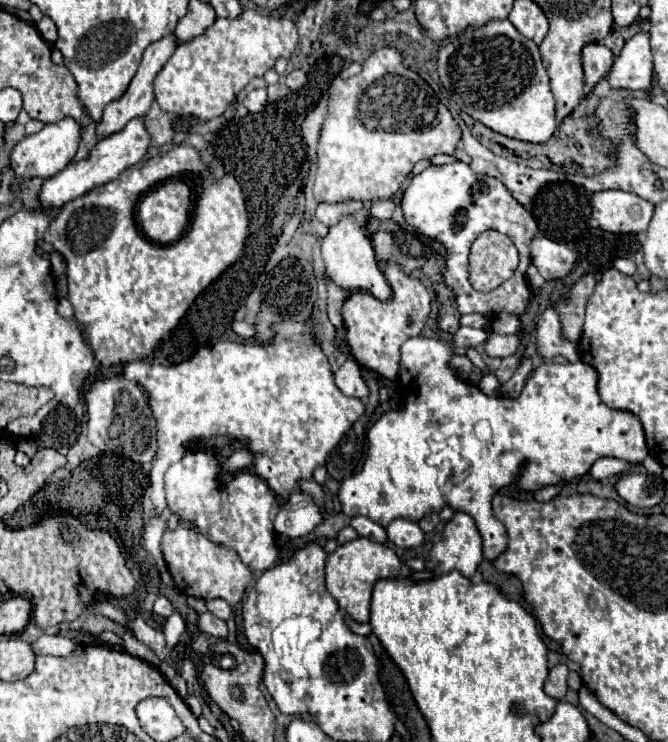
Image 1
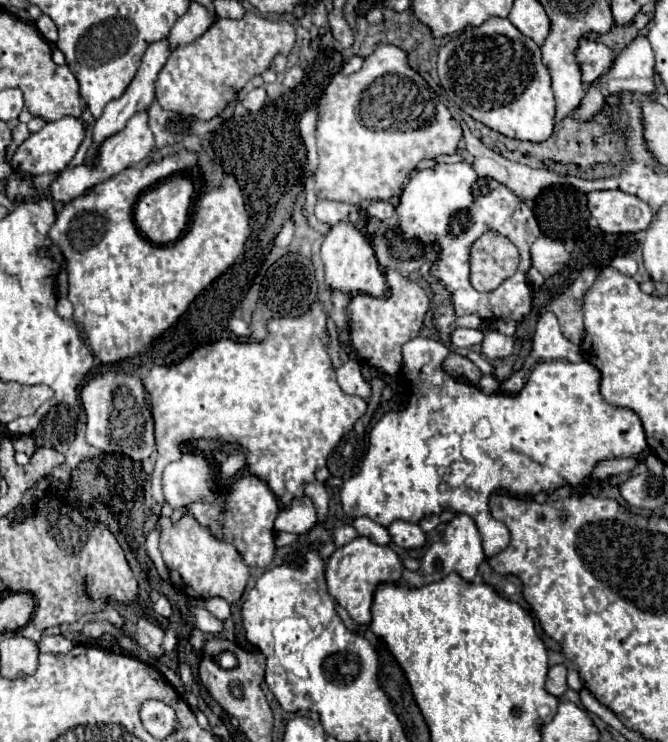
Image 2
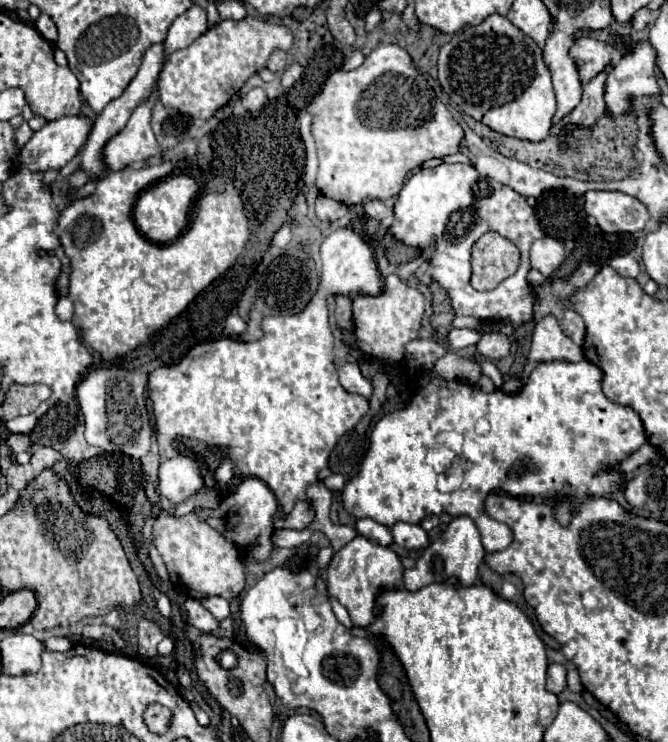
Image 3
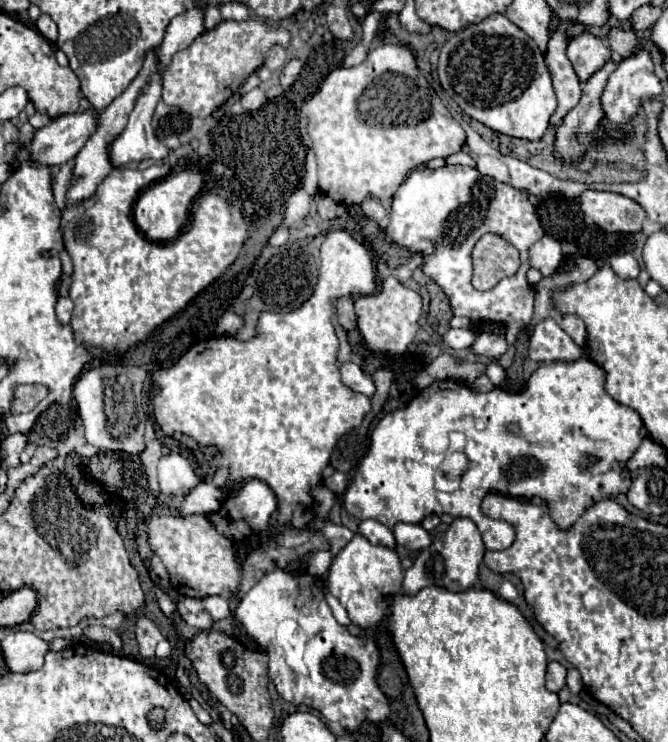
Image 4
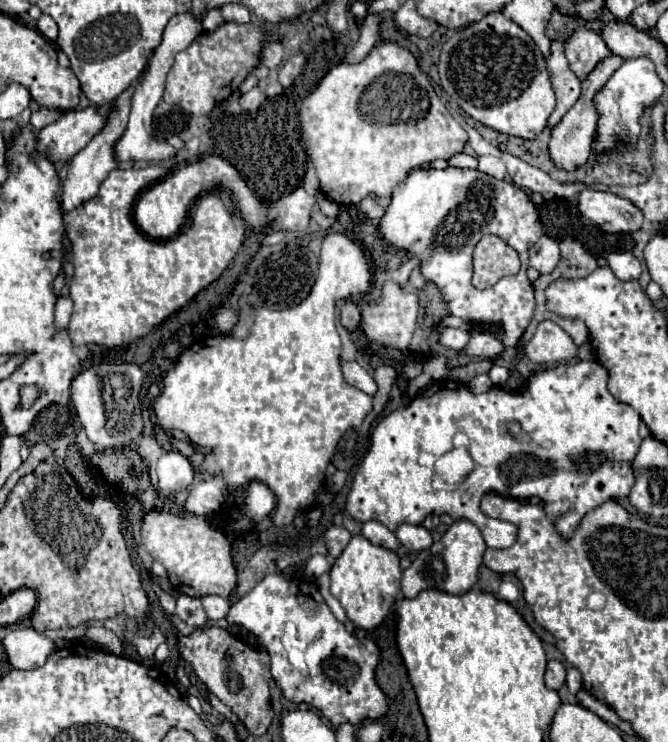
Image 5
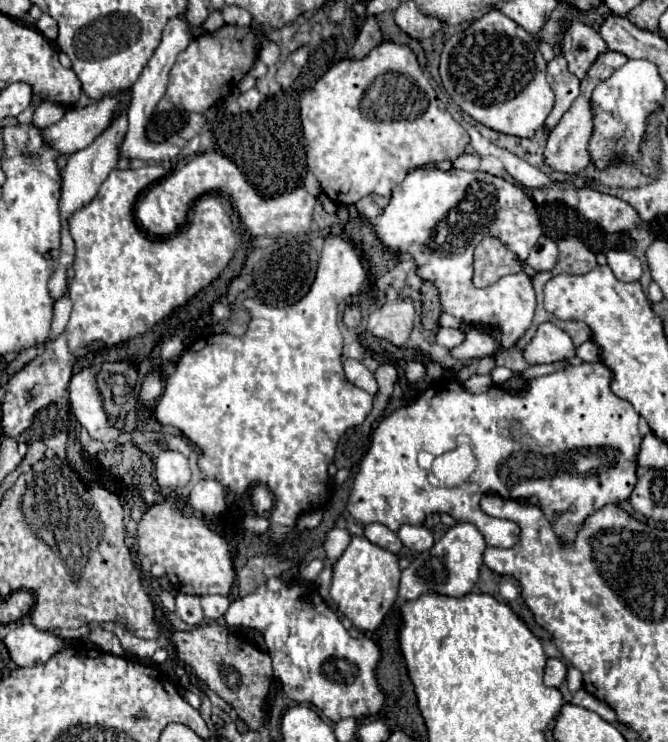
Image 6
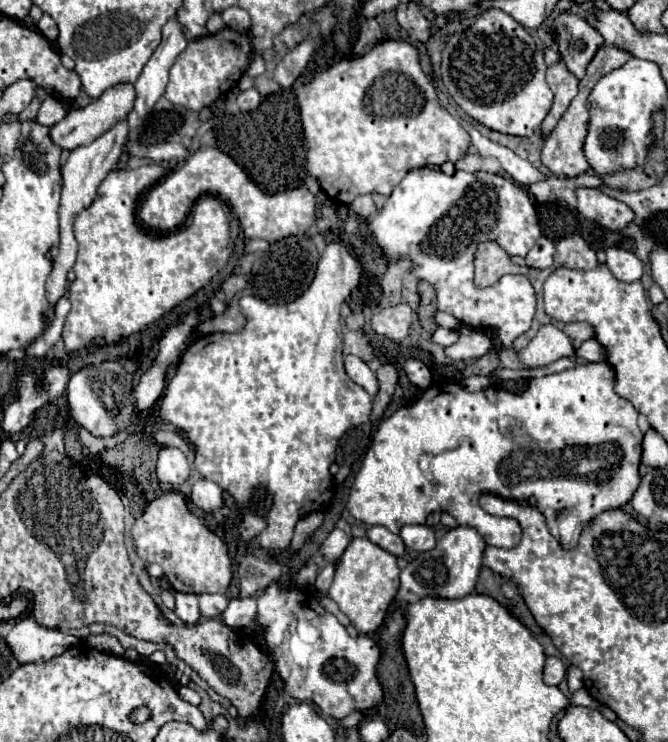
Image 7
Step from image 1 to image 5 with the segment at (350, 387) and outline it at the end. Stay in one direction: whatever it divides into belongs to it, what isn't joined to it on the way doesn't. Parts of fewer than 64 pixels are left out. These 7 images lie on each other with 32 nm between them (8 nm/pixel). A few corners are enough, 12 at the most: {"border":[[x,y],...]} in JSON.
{"border":[[344,362],[342,374],[348,384],[370,394],[376,392],[370,372],[358,362]]}

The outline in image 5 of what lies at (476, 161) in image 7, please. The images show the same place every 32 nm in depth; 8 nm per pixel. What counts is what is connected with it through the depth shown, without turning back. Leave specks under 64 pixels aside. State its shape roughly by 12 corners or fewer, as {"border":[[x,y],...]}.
{"border":[[464,154],[452,156],[448,160],[450,166],[460,168],[476,168],[476,158]]}

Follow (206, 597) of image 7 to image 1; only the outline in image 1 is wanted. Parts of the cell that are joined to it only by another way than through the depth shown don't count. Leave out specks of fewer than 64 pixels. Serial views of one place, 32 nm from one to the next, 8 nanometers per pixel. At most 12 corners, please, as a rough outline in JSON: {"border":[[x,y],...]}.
{"border":[[220,598],[208,600],[206,606],[214,616],[228,620],[230,606]]}

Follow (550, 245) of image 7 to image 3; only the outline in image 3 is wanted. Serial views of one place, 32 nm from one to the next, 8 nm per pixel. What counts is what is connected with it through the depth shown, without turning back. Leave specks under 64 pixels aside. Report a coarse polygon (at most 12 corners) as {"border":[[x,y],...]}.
{"border":[[550,236],[530,248],[532,268],[546,278],[564,264],[564,244]]}

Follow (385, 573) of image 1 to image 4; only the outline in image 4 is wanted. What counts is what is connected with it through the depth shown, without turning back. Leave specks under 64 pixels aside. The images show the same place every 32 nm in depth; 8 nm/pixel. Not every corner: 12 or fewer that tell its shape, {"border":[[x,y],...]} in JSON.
{"border":[[356,534],[332,560],[328,592],[368,628],[402,592],[392,548]]}

